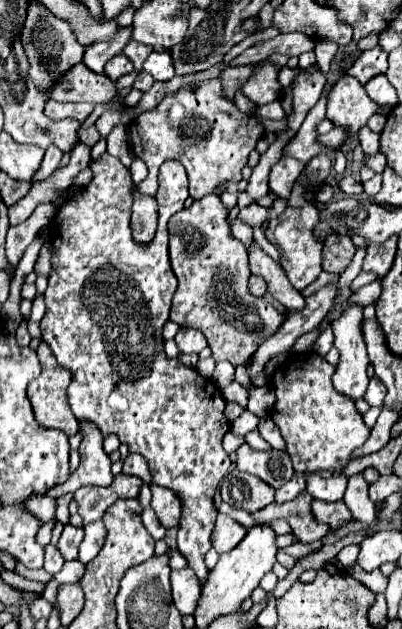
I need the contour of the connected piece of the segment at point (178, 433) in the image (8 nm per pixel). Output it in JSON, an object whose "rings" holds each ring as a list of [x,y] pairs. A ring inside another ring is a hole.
{"rings":[[[102,153],[92,161],[92,179],[84,185],[82,195],[64,201],[52,219],[52,271],[48,275],[46,315],[40,321],[42,341],[48,343],[60,365],[72,371],[68,401],[78,423],[94,423],[102,435],[116,435],[128,445],[130,453],[140,453],[152,471],[156,485],[172,489],[182,501],[182,517],[178,525],[178,551],[186,557],[188,567],[196,571],[200,581],[206,581],[208,569],[204,555],[212,547],[210,533],[216,521],[216,507],[212,503],[220,479],[230,469],[230,457],[222,447],[222,437],[230,429],[224,417],[224,397],[214,381],[204,379],[194,367],[168,359],[164,353],[162,327],[168,321],[172,297],[176,291],[176,277],[168,261],[168,219],[184,207],[188,197],[186,169],[180,161],[166,161],[160,167],[158,201],[158,231],[150,245],[132,241],[130,205],[132,205],[132,177],[118,157]]]}

